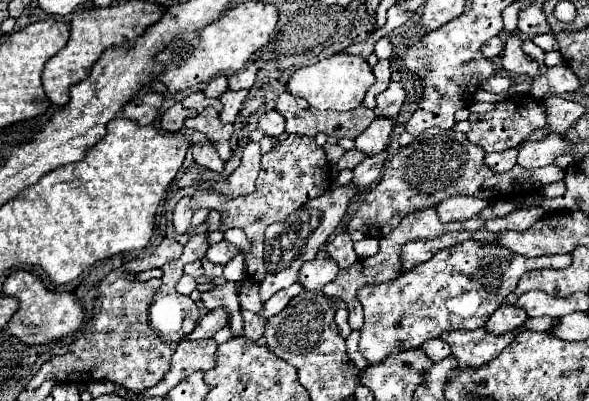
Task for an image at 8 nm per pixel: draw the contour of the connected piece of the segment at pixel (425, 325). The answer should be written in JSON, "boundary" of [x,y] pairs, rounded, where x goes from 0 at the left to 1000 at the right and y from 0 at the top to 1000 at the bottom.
{"boundary":[[[805,596],[750,621],[730,651],[706,661],[676,696],[608,721],[608,746],[618,766],[618,815],[611,820],[608,855],[611,880],[625,905],[645,905],[659,880],[706,870],[723,845],[740,845],[754,825],[822,815],[893,676],[961,671],[968,656],[968,636],[893,646],[866,621]]]}

